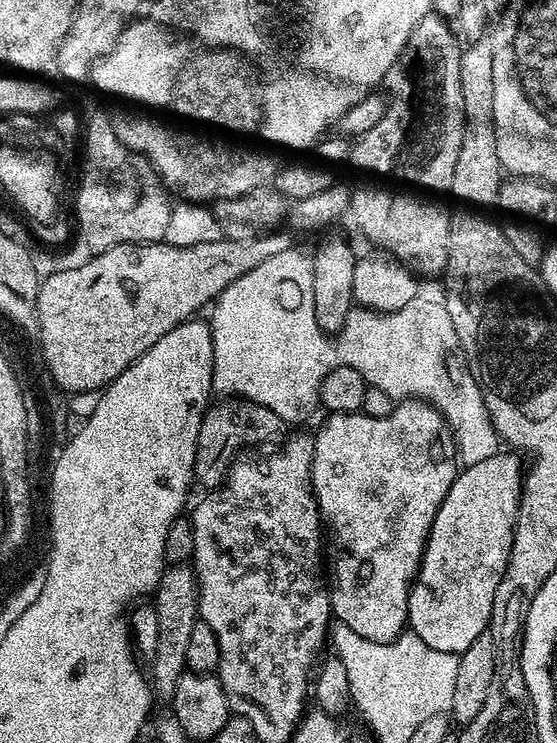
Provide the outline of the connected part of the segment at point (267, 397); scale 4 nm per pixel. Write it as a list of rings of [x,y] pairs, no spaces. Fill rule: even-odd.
[[[289,250],[282,254],[274,254],[274,258],[266,258],[266,262],[262,262],[262,266],[254,266],[254,270],[242,274],[242,278],[238,278],[234,282],[230,282],[230,286],[226,286],[226,290],[222,290],[222,294],[217,296],[211,305],[210,313],[212,312],[212,320],[210,319],[210,327],[212,330],[212,341],[214,342],[213,393],[220,398],[249,400],[258,406],[264,406],[266,410],[274,410],[274,414],[278,414],[278,418],[282,418],[285,425],[292,426],[292,424],[300,424],[303,420],[310,419],[315,412],[318,412],[322,378],[326,378],[326,374],[330,370],[334,370],[338,366],[354,366],[354,370],[358,370],[358,374],[362,374],[362,378],[369,386],[378,390],[386,390],[386,394],[390,394],[393,401],[403,402],[415,398],[424,401],[432,408],[436,408],[440,415],[443,416],[444,421],[448,423],[448,429],[452,431],[452,440],[456,444],[458,460],[461,465],[467,466],[474,462],[486,462],[486,458],[493,456],[498,450],[498,437],[488,418],[486,406],[482,402],[482,394],[470,374],[468,365],[464,362],[464,355],[458,342],[458,334],[452,332],[450,314],[446,314],[443,303],[420,304],[421,302],[413,302],[406,305],[402,310],[394,310],[393,312],[373,312],[367,308],[356,306],[348,313],[344,329],[341,332],[335,333],[333,338],[329,333],[322,331],[314,318],[314,306],[312,305],[312,261],[307,255],[304,257],[302,253],[296,251]]]

